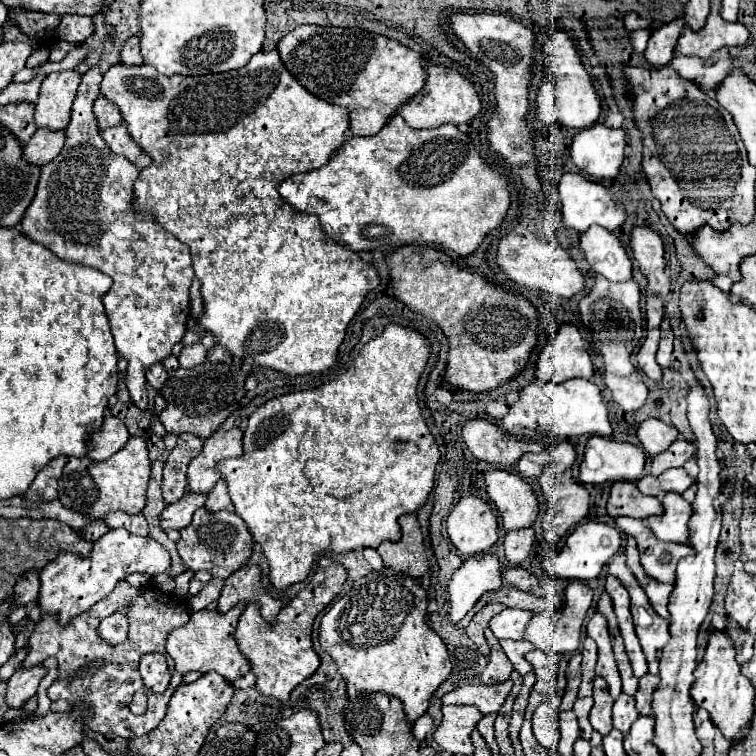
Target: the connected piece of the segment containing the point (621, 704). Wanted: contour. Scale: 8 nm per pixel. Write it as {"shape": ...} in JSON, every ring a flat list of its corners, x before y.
{"shape":[[621,694,613,704,613,728,617,728,623,736,629,734,631,724,639,718,635,710,635,698]]}

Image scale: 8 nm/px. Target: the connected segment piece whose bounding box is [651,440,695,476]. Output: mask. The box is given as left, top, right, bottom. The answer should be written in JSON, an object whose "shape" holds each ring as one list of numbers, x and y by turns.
{"shape":[[675,440,665,452,653,456,651,460,651,474,659,476,667,468,677,468,683,466,695,452,695,446,687,440]]}

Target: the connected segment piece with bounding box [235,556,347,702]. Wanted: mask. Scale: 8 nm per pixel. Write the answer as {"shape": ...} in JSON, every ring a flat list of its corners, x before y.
{"shape":[[322,556,318,564,319,568,315,570,311,582,279,612,277,622,265,624,259,614,259,606,247,604,235,632,239,650,247,658,251,672,255,674,255,688,263,696,275,698,279,702,287,702,291,690,317,670,319,656,313,650,311,628,317,614,325,610,325,606,343,590,343,582,347,580,345,568,331,557]]}

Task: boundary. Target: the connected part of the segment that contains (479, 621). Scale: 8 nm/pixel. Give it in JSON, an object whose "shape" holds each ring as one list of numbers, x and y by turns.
{"shape":[[487,604,485,608,481,608,475,616,473,616,473,620,469,622,469,626,465,628,465,632,467,632,467,636,477,644,477,648,481,650,481,654,489,654,489,646,487,646,487,640,485,640,485,636,483,636,483,632,485,632,485,628,489,626,489,620,495,616,495,614,499,614,501,610,505,610,505,606,501,606,501,604]]}

